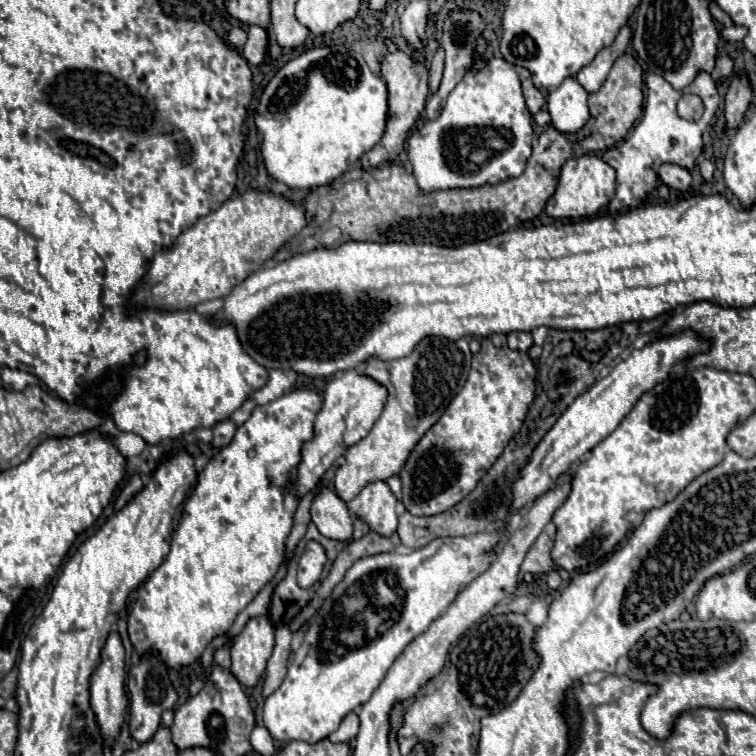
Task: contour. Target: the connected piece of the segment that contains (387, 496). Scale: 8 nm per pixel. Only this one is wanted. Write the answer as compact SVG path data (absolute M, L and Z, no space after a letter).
M384 481L366 485L350 503L350 515L362 519L374 533L390 537L396 531L396 497Z

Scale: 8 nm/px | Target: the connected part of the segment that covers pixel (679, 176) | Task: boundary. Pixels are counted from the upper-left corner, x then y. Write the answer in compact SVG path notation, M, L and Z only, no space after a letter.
M662 165L658 175L660 175L660 181L664 185L668 185L668 187L672 187L676 191L686 191L690 187L690 183L692 183L692 177L690 177L688 169L684 169L680 165Z

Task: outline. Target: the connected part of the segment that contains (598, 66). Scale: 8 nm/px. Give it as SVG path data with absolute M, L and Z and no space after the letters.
M622 27L614 45L610 47L604 47L590 65L586 65L578 75L578 83L588 91L588 93L594 93L602 87L602 83L606 81L608 77L608 71L612 67L612 63L624 53L624 49L628 47L628 41L630 41L630 29L628 27Z

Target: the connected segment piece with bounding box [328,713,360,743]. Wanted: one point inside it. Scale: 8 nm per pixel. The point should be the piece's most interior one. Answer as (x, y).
(348, 728)

